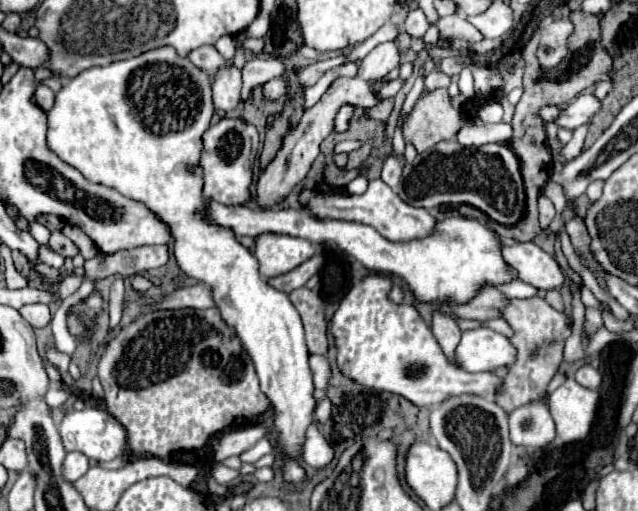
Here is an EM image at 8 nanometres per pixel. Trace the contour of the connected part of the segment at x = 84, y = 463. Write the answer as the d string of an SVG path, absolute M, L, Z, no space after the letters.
M77 451L73 453L67 453L65 461L63 461L63 479L73 483L77 481L79 477L83 477L87 473L87 467L89 467L89 459L85 455L79 455Z

